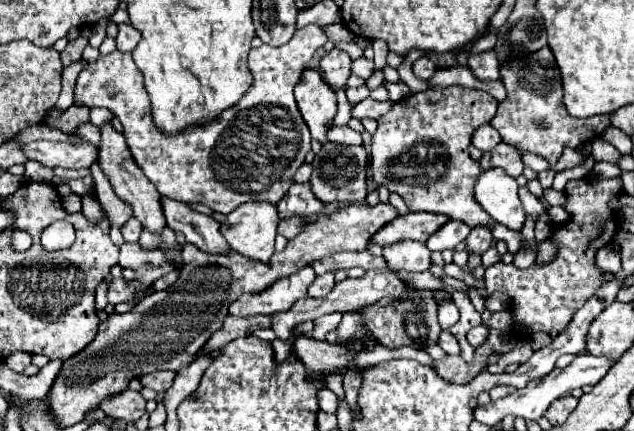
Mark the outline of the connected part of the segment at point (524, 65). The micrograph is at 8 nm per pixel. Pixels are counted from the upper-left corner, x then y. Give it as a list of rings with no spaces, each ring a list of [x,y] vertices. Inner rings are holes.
[[[549,46],[539,52],[529,54],[525,60],[513,60],[501,66],[501,80],[507,90],[507,98],[499,102],[497,114],[491,126],[501,134],[503,142],[533,154],[543,156],[551,166],[555,166],[565,148],[577,148],[585,142],[599,138],[609,126],[609,114],[601,118],[573,118],[563,106],[561,88],[547,88],[547,84],[561,84],[561,74]],[[543,120],[547,130],[535,130],[535,122]]]

